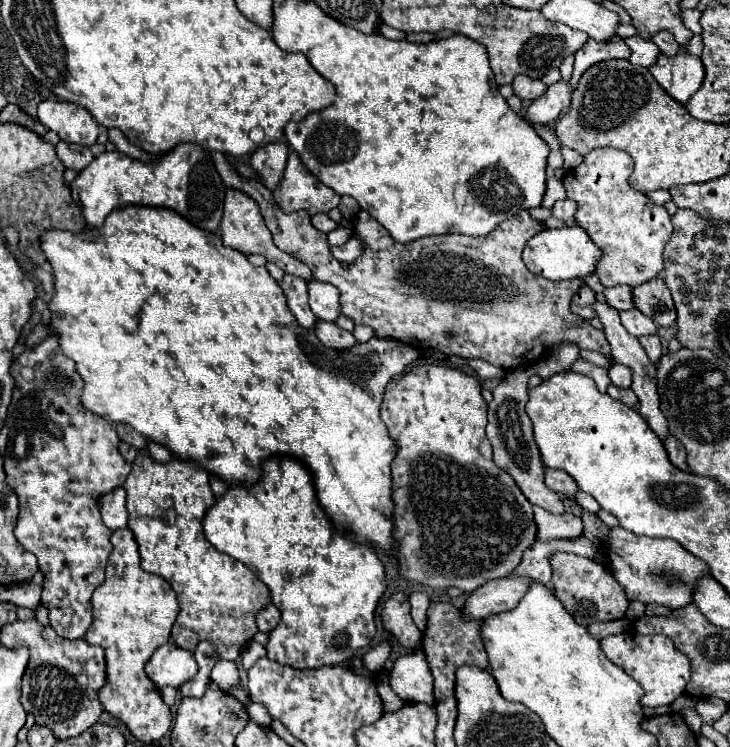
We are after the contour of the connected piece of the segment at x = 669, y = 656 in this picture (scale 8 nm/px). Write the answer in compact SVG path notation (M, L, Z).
M624 632L618 636L608 636L600 644L602 644L604 654L644 688L644 696L640 700L642 706L672 704L678 696L684 694L688 676L690 676L688 656L684 656L672 644L672 640L668 640L668 636L662 636L662 634L642 636L638 632Z

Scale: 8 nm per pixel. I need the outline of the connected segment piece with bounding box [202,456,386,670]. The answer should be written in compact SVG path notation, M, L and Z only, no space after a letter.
M288 456L266 460L262 480L252 488L228 488L228 492L208 510L202 526L206 540L216 546L218 552L246 564L268 586L272 604L282 612L280 624L268 634L266 652L270 660L294 670L338 666L348 662L358 648L368 646L376 636L374 614L378 600L386 592L384 564L372 548L356 544L332 528L318 504L312 476L298 460Z

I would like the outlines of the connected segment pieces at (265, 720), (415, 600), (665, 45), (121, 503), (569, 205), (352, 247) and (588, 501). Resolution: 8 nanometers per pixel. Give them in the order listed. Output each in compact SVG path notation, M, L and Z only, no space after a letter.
M250 704L250 706L248 706L248 716L250 716L252 722L256 722L256 724L260 724L260 726L270 726L270 724L272 724L272 718L268 716L266 708L260 706L260 704Z
M414 592L410 596L410 604L412 604L412 618L414 618L414 624L424 630L426 628L426 610L430 606L430 600L424 592Z
M658 32L654 38L652 38L652 42L660 48L660 52L664 52L664 54L668 54L668 56L674 56L674 54L678 54L682 48L676 44L676 40L674 40L674 36L670 34L670 32Z
M114 490L110 494L104 494L100 498L100 512L102 520L110 530L124 528L128 522L128 512L126 512L126 492L124 490Z
M568 198L558 200L552 208L552 216L558 220L570 220L570 218L574 218L574 214L576 214L576 202L568 200Z
M350 238L344 246L330 248L330 252L332 252L332 256L336 260L340 260L344 264L350 264L350 262L354 262L362 254L362 242L358 238Z
M582 490L576 492L576 500L578 500L578 504L580 504L582 508L586 508L586 510L590 510L590 512L598 512L598 510L600 510L598 502L596 502L590 494L586 494L586 492L582 492Z

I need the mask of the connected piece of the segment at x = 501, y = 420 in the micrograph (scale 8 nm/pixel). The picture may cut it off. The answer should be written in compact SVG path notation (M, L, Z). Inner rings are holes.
M518 368L506 374L506 378L494 388L494 400L488 404L488 426L486 434L494 448L494 462L502 470L506 470L524 496L530 500L530 504L536 504L552 514L564 514L564 502L556 492L552 492L544 482L544 464L538 450L538 444L532 434L532 422L524 410L528 402L528 378L534 374L532 368Z

